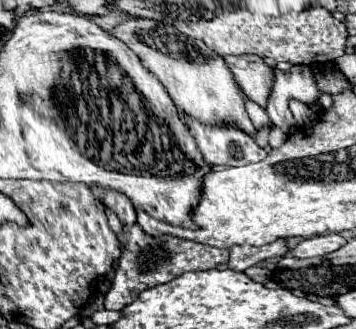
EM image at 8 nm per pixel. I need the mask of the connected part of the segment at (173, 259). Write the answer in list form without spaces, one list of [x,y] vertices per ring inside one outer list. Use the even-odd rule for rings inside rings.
[[[137,223],[131,227],[123,227],[123,233],[119,235],[121,241],[121,257],[115,271],[113,285],[109,293],[105,295],[105,309],[121,311],[129,303],[133,303],[141,291],[149,287],[157,287],[161,283],[169,283],[169,279],[175,279],[177,275],[183,275],[187,271],[207,271],[221,263],[229,261],[229,251],[219,247],[209,247],[203,243],[193,243],[187,239],[177,239],[173,235],[161,235],[153,237],[147,235]],[[159,247],[165,247],[167,257],[163,259],[163,251]]]

